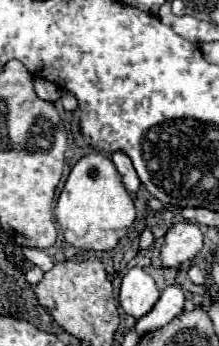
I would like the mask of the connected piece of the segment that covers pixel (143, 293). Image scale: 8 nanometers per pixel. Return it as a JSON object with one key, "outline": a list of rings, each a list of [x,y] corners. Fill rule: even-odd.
{"outline":[[[131,268],[121,282],[119,288],[119,302],[125,314],[133,318],[145,316],[155,302],[159,300],[161,292],[155,280],[143,268]]]}

